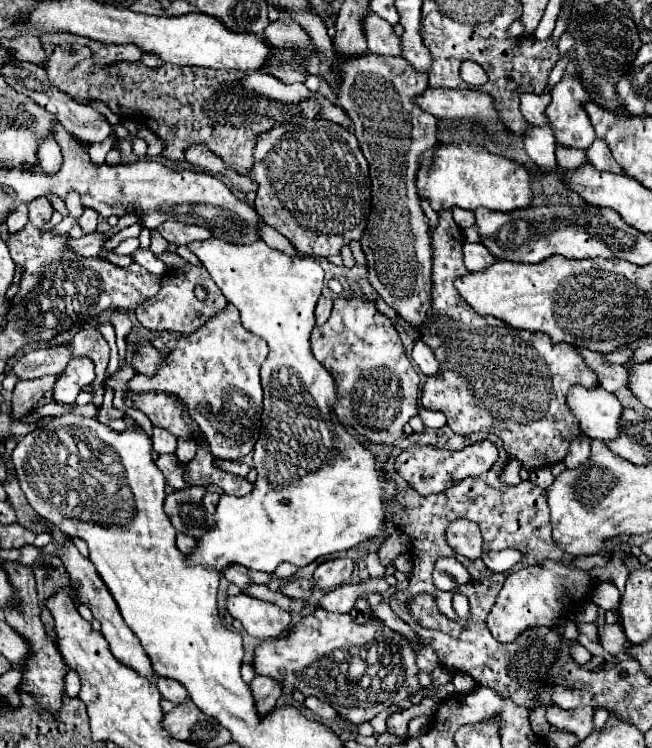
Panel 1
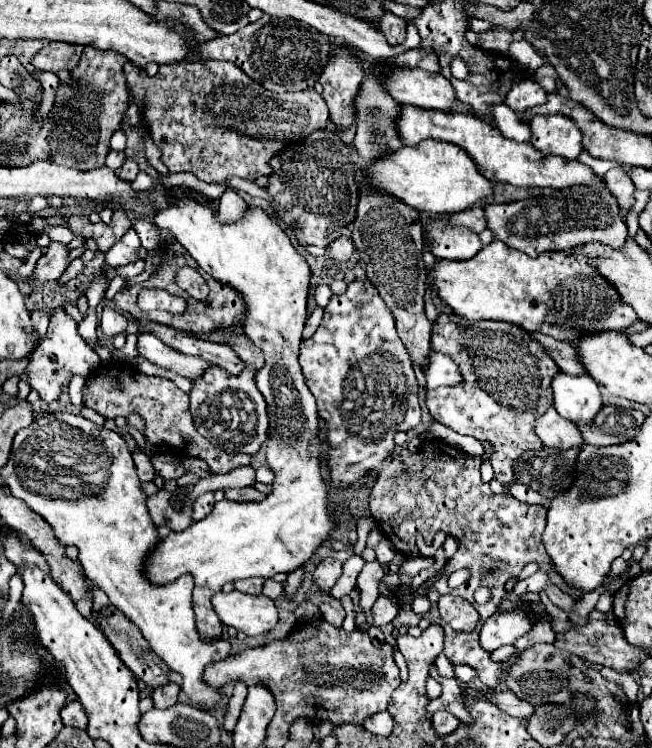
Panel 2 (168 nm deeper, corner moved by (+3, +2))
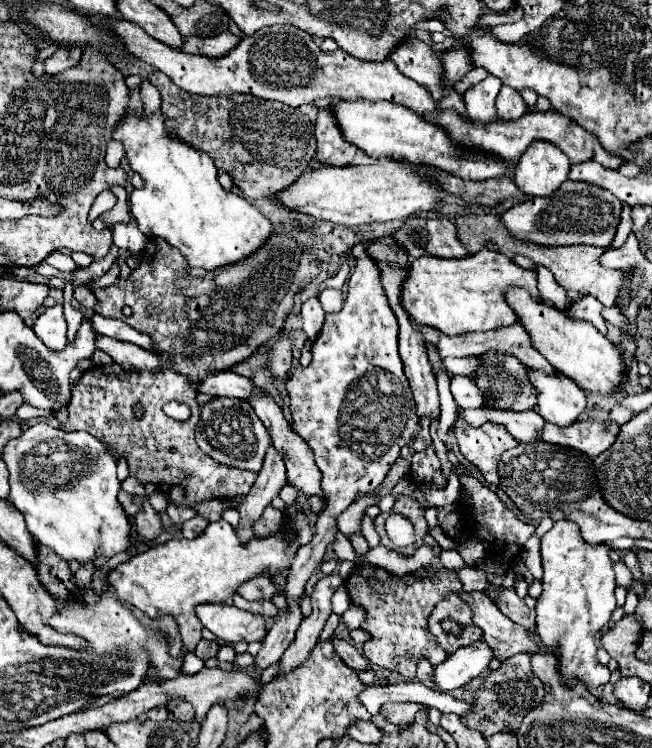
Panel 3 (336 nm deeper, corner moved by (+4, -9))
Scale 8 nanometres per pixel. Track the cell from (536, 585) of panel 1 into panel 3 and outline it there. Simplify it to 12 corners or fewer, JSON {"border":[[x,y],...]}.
{"border":[[486,642],[460,648],[434,668],[436,686],[452,692],[486,674]]}

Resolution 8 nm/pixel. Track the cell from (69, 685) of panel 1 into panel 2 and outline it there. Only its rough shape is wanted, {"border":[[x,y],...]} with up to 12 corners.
{"border":[[71,701],[61,709],[63,725],[83,731],[87,715],[79,701]]}

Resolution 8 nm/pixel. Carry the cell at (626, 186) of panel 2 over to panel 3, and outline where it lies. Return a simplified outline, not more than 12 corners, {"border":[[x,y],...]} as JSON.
{"border":[[624,204],[612,248],[620,248],[632,232],[632,206]]}

